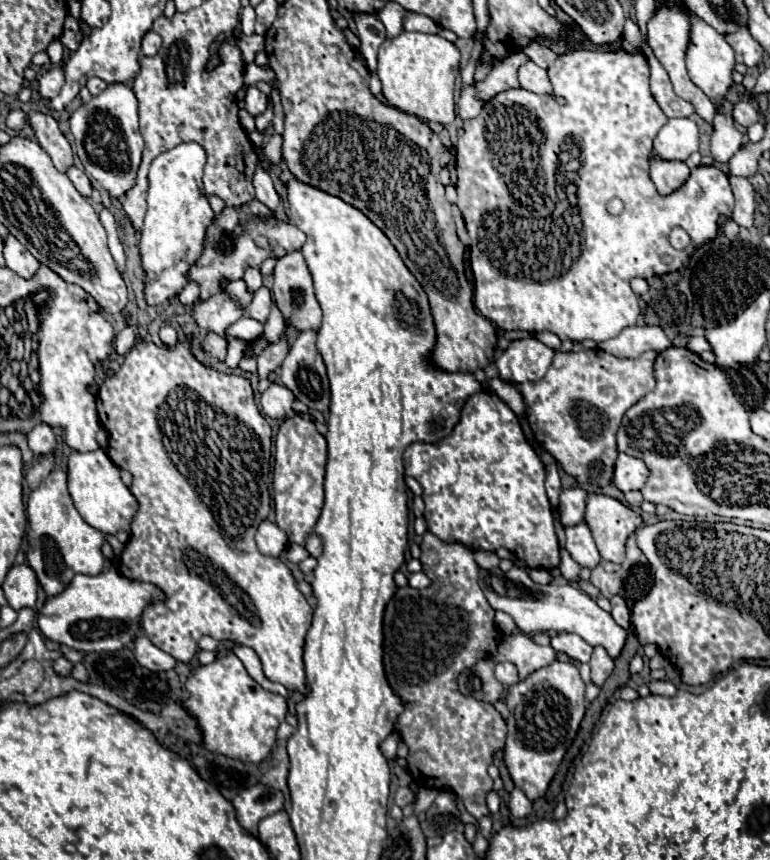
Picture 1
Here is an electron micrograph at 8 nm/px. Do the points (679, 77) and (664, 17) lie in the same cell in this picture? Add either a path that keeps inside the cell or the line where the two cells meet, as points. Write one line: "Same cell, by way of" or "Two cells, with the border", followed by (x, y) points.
Same cell, by way of (676, 46)

